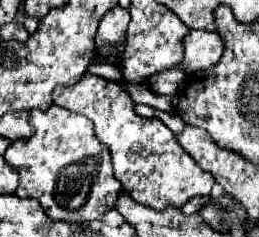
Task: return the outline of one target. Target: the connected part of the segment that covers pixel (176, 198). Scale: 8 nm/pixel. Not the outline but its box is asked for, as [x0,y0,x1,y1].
[52,72,214,210]

